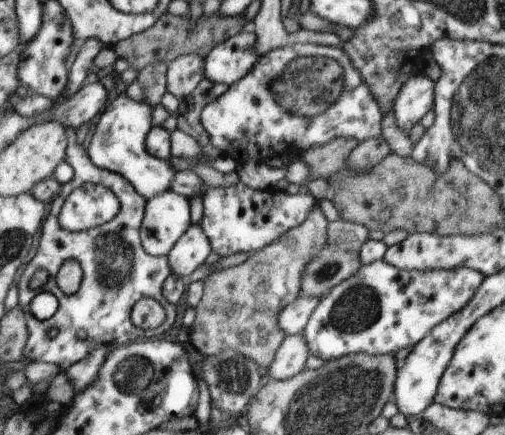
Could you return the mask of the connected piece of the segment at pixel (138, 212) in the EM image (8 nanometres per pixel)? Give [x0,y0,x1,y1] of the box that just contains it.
[18,129,178,369]

